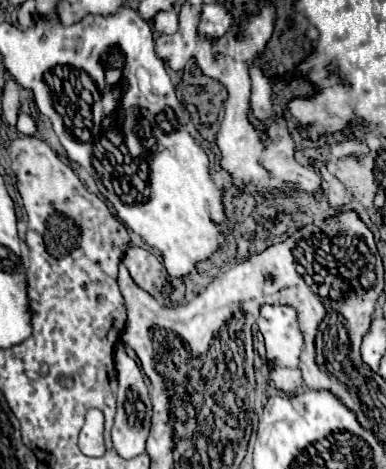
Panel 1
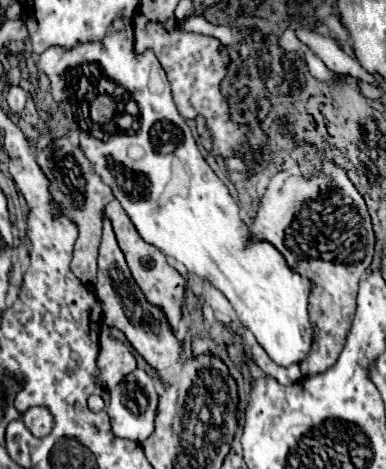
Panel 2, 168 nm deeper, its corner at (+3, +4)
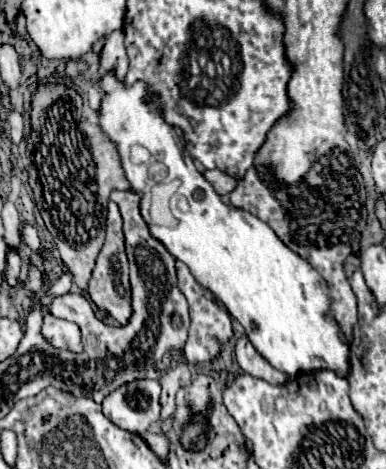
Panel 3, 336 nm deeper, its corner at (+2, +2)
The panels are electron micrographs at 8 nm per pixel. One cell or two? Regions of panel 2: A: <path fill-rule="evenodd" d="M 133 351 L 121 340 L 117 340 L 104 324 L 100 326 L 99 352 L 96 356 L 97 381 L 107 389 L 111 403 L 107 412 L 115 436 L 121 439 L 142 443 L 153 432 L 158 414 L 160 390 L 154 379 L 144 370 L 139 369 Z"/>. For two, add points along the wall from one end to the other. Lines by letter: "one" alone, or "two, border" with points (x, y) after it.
A: two, border (137, 366), (123, 377), (108, 391)

